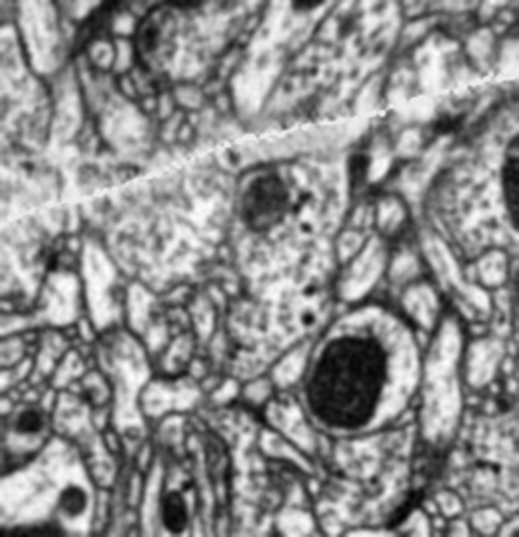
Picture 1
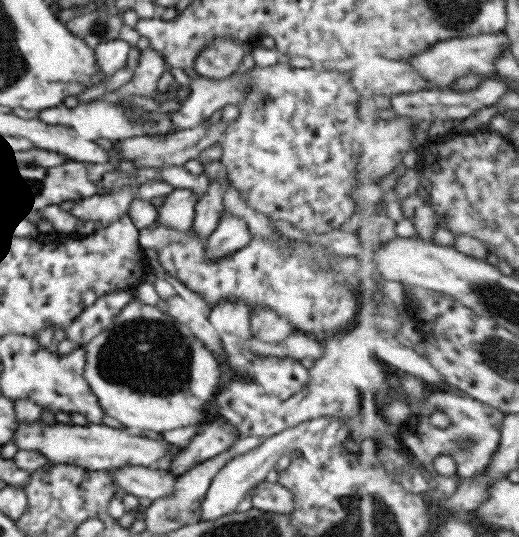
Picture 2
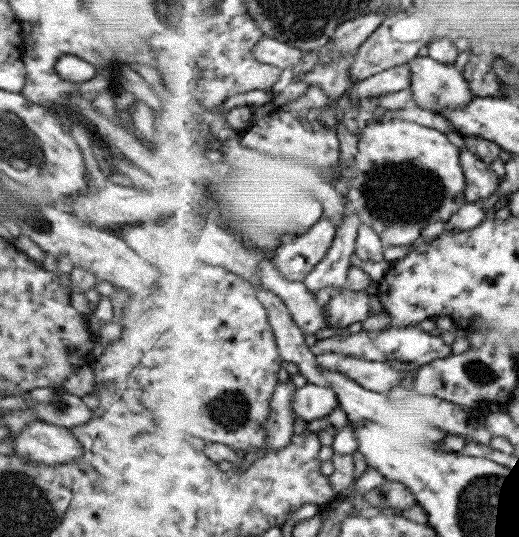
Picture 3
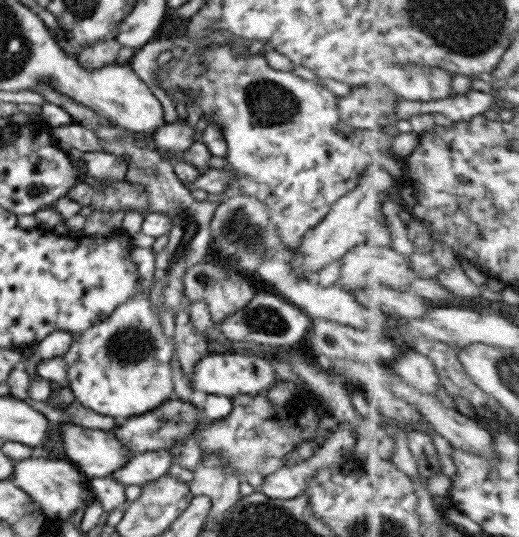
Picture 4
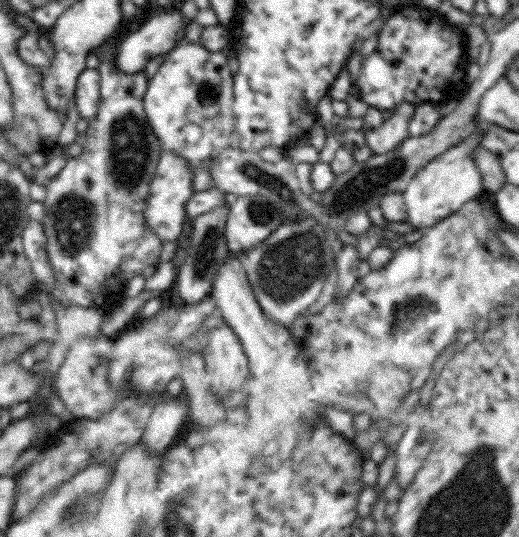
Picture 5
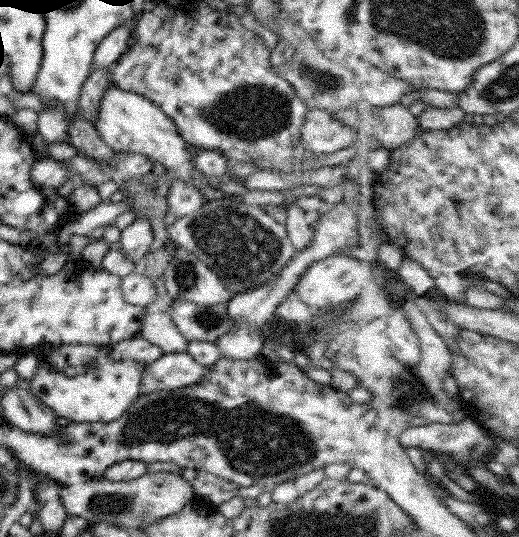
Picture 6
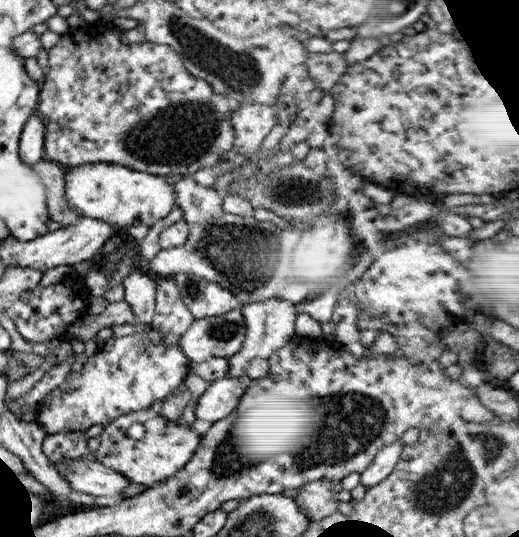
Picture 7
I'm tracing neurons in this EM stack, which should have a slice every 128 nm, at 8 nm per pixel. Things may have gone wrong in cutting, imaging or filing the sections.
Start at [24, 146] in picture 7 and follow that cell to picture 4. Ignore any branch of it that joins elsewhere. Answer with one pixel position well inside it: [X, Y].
[140, 26]

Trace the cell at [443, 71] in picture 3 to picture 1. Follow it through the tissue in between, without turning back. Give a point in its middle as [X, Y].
[483, 355]

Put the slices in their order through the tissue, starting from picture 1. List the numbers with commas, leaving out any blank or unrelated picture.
1, 2, 3, 4, 5, 6, 7

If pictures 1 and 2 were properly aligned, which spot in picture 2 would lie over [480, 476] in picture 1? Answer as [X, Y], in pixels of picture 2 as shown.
[57, 491]

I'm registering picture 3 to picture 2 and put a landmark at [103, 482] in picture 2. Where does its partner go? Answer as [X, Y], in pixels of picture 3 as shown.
[459, 76]

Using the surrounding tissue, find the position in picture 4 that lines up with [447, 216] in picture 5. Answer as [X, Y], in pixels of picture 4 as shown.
[157, 95]

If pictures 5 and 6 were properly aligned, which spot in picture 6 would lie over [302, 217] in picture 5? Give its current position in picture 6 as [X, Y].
[185, 241]

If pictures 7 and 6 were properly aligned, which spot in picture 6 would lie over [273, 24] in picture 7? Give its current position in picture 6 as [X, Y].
[367, 59]

